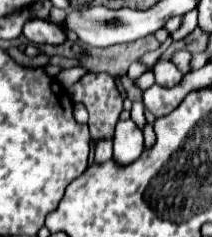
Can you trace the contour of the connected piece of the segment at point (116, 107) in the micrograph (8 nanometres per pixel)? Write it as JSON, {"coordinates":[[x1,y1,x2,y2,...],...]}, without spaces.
{"coordinates":[[85,74,69,90,73,102,85,104,89,112,91,140,97,144,103,138,113,138,115,124,123,112,123,96,117,90,115,78,109,74]]}

